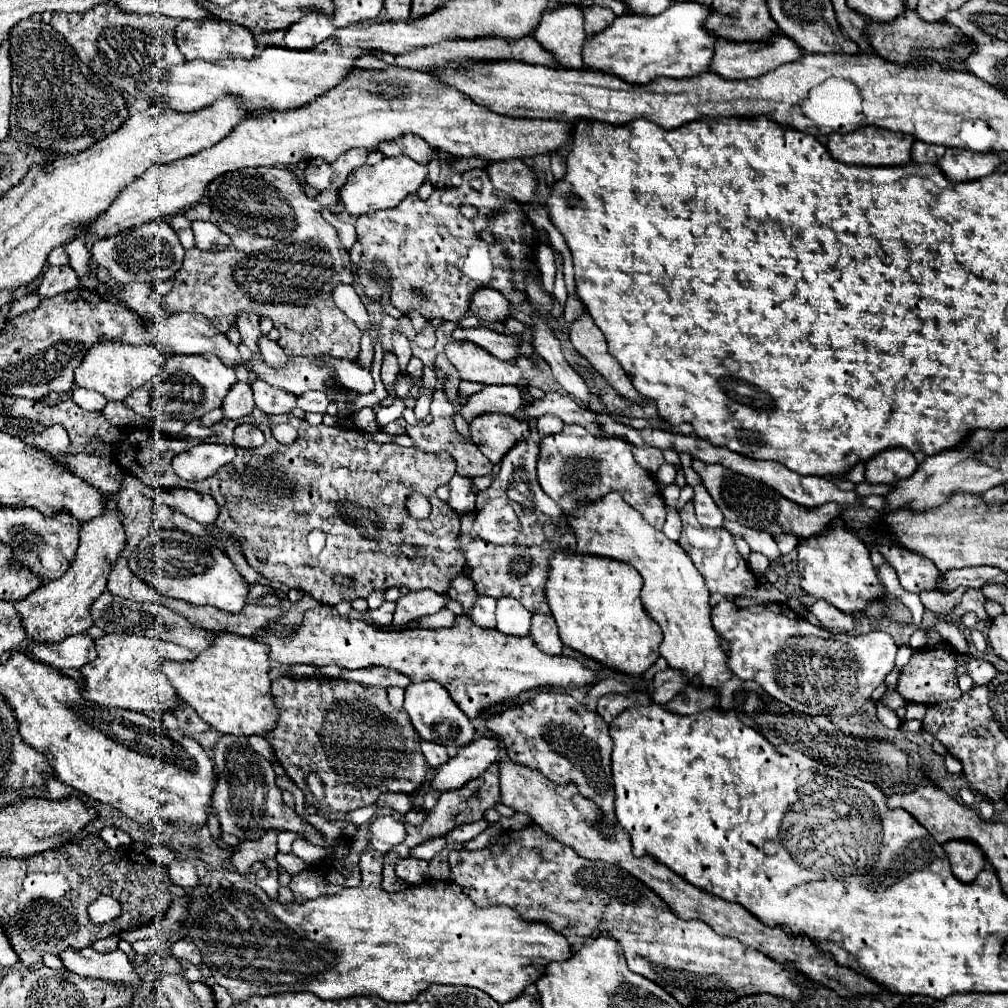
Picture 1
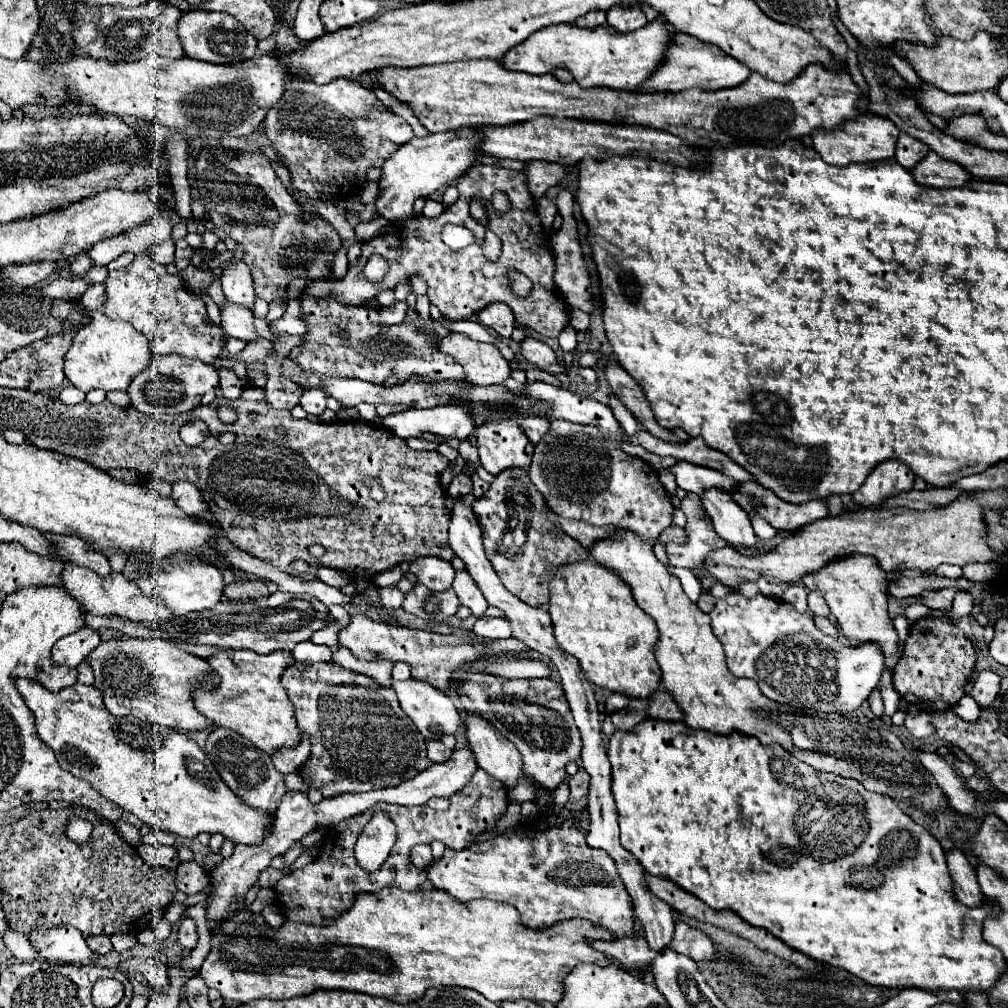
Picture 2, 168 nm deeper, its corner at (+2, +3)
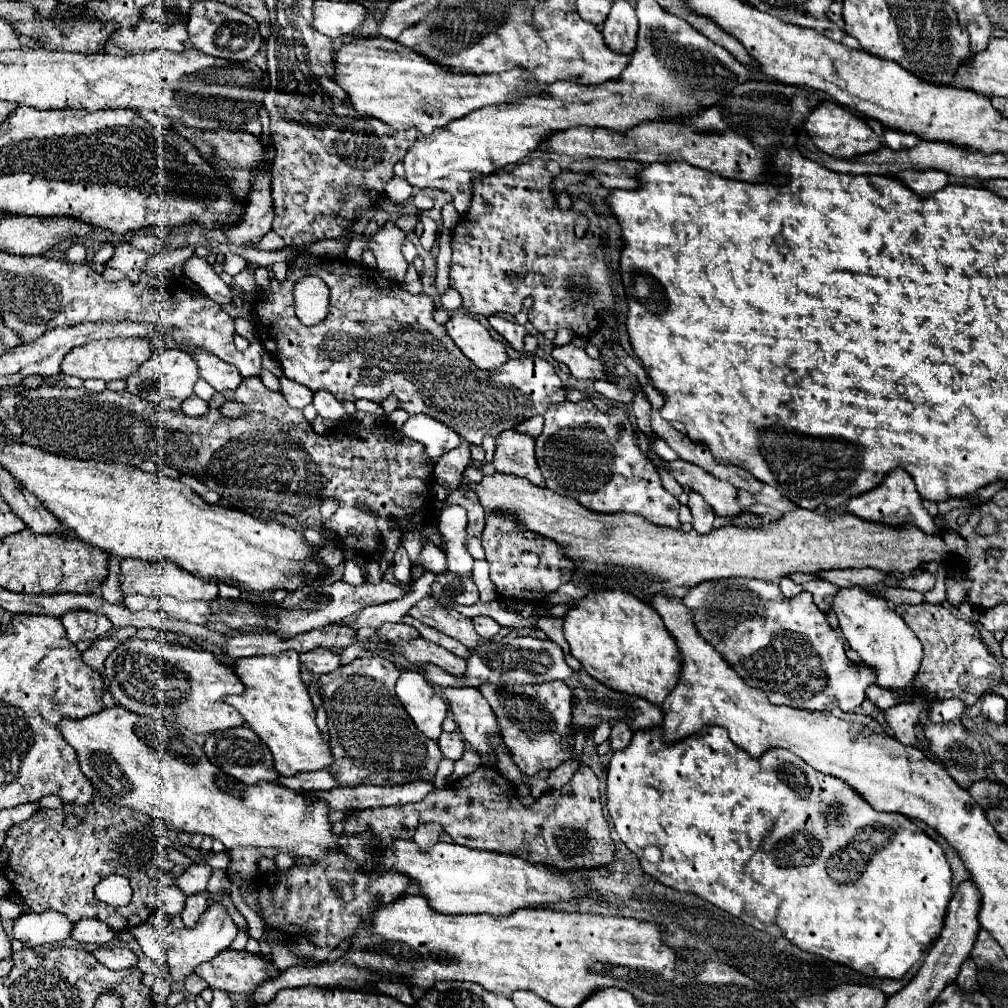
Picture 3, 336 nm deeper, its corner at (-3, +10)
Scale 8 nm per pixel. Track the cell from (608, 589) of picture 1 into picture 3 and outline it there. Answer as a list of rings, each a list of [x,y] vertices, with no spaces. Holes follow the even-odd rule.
[[[596,590],[574,600],[564,616],[564,636],[582,668],[604,686],[662,704],[680,672],[680,652],[660,614],[622,590]]]

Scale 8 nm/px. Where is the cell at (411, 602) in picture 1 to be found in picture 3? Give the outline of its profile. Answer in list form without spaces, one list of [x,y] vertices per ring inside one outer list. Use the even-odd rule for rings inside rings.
[[[454,572],[438,574],[434,584],[432,584],[432,592],[430,594],[444,608],[452,608],[454,604],[470,606],[470,604],[478,602],[476,584],[470,578],[464,580],[462,576],[456,576]]]

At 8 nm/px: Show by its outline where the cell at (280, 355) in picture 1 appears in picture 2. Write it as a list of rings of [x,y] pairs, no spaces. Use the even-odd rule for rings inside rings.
[[[223,301],[219,307],[221,311],[221,327],[227,331],[229,337],[237,337],[243,341],[253,341],[257,339],[257,331],[253,327],[253,313],[247,307],[239,307],[235,303]]]

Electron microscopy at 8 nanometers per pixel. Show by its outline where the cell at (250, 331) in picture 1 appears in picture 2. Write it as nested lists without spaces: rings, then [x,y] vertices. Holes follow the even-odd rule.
[[[243,259],[237,261],[235,265],[229,265],[223,269],[221,283],[223,283],[223,293],[229,301],[239,303],[243,307],[253,305],[253,299],[255,299],[253,279],[251,279],[251,271],[247,271],[247,265],[243,263]]]

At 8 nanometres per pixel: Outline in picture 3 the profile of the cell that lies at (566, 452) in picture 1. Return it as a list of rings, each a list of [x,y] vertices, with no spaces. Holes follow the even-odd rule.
[[[590,400],[580,402],[568,402],[558,404],[556,408],[550,408],[544,414],[544,430],[536,438],[536,458],[538,466],[542,470],[542,476],[546,480],[546,486],[562,496],[570,496],[576,502],[584,504],[584,508],[600,514],[616,514],[616,512],[634,512],[650,520],[658,526],[670,526],[670,528],[682,528],[682,522],[678,520],[680,502],[664,490],[660,482],[660,474],[652,460],[648,460],[640,448],[634,446],[632,434],[634,426],[630,424],[624,410],[616,408],[612,412],[598,412]],[[574,426],[592,428],[594,432],[606,434],[606,446],[590,446],[582,440],[572,440],[562,436]],[[552,450],[560,450],[562,454],[570,454],[570,458],[558,458],[550,456]]]

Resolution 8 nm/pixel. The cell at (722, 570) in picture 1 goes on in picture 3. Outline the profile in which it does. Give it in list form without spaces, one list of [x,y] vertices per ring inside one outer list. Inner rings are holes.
[[[690,492],[690,500],[688,500],[688,508],[692,512],[692,528],[700,534],[708,534],[714,530],[714,512],[712,506],[698,494],[698,492]]]

